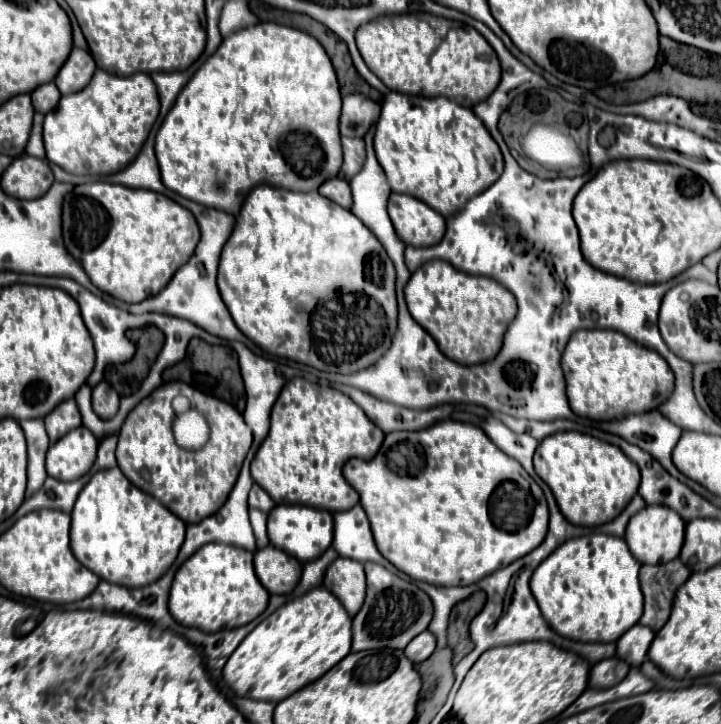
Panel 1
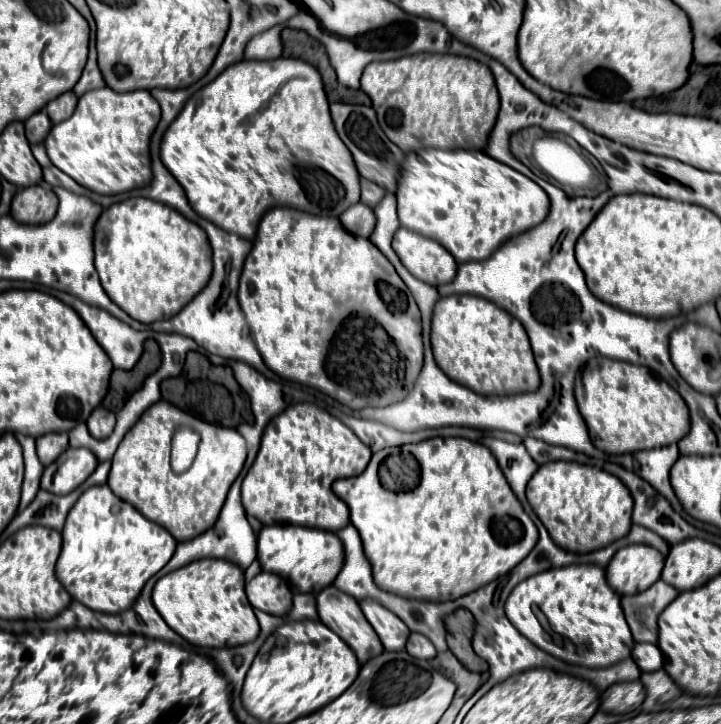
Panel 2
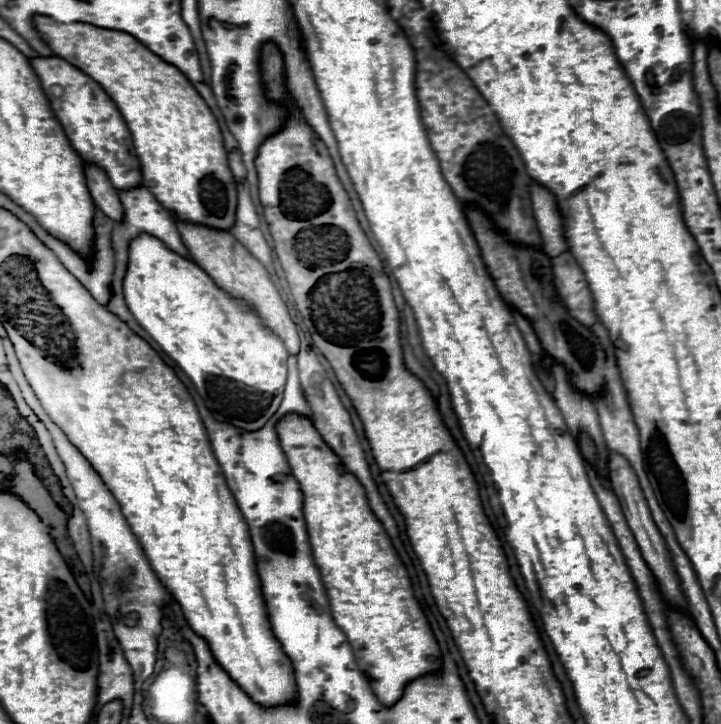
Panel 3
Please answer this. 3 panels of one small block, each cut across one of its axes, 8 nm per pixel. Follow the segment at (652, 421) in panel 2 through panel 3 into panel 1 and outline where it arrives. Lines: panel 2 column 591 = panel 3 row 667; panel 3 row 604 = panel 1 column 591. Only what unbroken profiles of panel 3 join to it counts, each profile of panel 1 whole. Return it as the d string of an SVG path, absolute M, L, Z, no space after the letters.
M578 330L572 334L564 354L562 354L562 370L566 378L566 394L570 400L570 408L574 414L590 420L620 420L628 414L642 414L648 410L656 410L660 402L668 400L674 386L674 374L670 366L656 354L648 350L628 336L616 330Z

